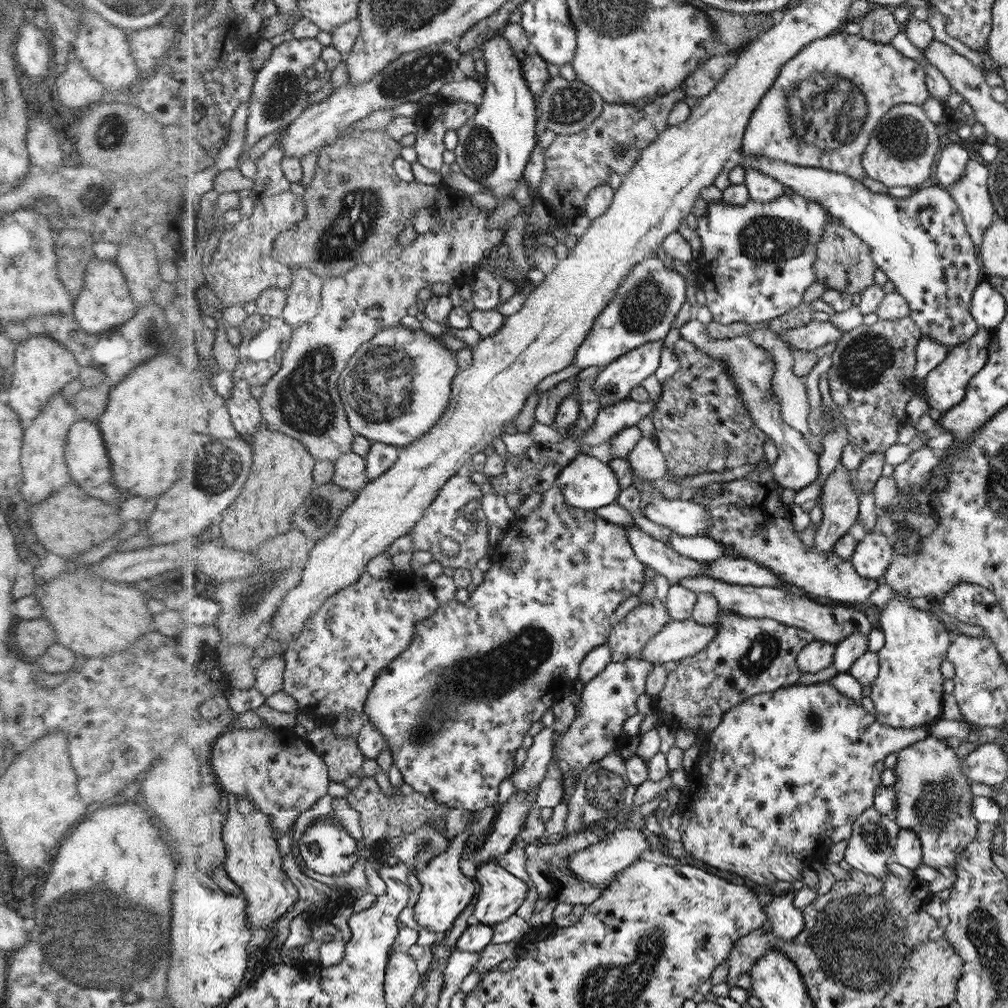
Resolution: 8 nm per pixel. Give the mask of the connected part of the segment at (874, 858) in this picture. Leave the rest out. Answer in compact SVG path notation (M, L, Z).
M868 808L856 820L852 828L852 834L847 839L848 847L844 853L844 860L850 864L851 868L860 870L863 874L874 876L874 878L884 878L890 873L886 865L893 858L893 850L897 844L900 830L894 816L880 813L874 808Z

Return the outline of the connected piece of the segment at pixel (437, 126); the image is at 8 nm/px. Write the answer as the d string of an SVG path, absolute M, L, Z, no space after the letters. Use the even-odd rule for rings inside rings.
M448 101L446 106L431 104L425 106L417 117L419 128L416 150L419 152L419 162L424 166L439 172L443 164L444 135L448 130L456 131L466 124L477 111L477 105L464 101Z

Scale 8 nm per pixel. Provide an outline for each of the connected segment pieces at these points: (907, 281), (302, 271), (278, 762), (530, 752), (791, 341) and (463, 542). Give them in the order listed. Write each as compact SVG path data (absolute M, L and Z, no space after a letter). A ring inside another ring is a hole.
M738 149L735 155L740 158L738 165L744 170L754 169L771 176L791 188L794 193L818 202L832 218L837 219L850 232L856 233L866 241L871 248L871 256L875 259L875 263L884 271L890 282L894 283L895 291L909 304L911 312L909 316L919 325L923 337L951 349L976 336L979 325L971 315L971 300L974 298L975 288L979 286L978 282L982 274L976 256L977 250L974 250L975 244L970 240L971 233L966 232L967 226L964 226L965 222L962 222L960 216L961 209L947 188L931 183L929 186L914 190L909 196L896 198L886 193L874 193L864 187L861 181L838 172L804 165L796 166L779 160L770 160L765 156L743 154L741 149Z
M292 268L295 276L289 290L289 303L285 321L293 328L302 327L314 320L321 311L325 279L309 268Z
M263 726L261 729L229 729L215 744L213 767L225 794L251 798L274 819L282 837L296 820L331 790L331 772L323 756L294 729Z
M551 727L544 728L535 736L527 750L527 758L522 767L512 773L515 792L536 791L546 774L548 765L553 758L556 732Z
M814 318L805 325L801 324L799 328L778 333L778 337L786 346L792 345L800 351L820 351L826 344L838 344L842 336L844 333L832 325L830 321L818 321Z
M460 472L460 474L452 476L448 483L443 484L443 488L418 526L411 534L408 534L413 541L416 541L416 550L428 550L432 553L433 560L440 562L443 567L453 567L454 569L476 567L476 562L486 554L486 548L488 548L488 521L482 512L481 500L480 487L466 474ZM471 516L477 516L478 523L470 521ZM442 538L451 538L458 542L460 550L456 556L447 556L440 549L439 542Z

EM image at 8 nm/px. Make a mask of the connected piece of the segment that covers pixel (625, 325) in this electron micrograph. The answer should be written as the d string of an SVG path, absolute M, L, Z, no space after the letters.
M655 251L653 257L641 260L625 278L615 298L593 323L587 339L576 352L572 365L580 369L606 366L627 355L628 351L652 342L663 342L671 324L686 300L686 282L682 274L669 265L663 251Z

